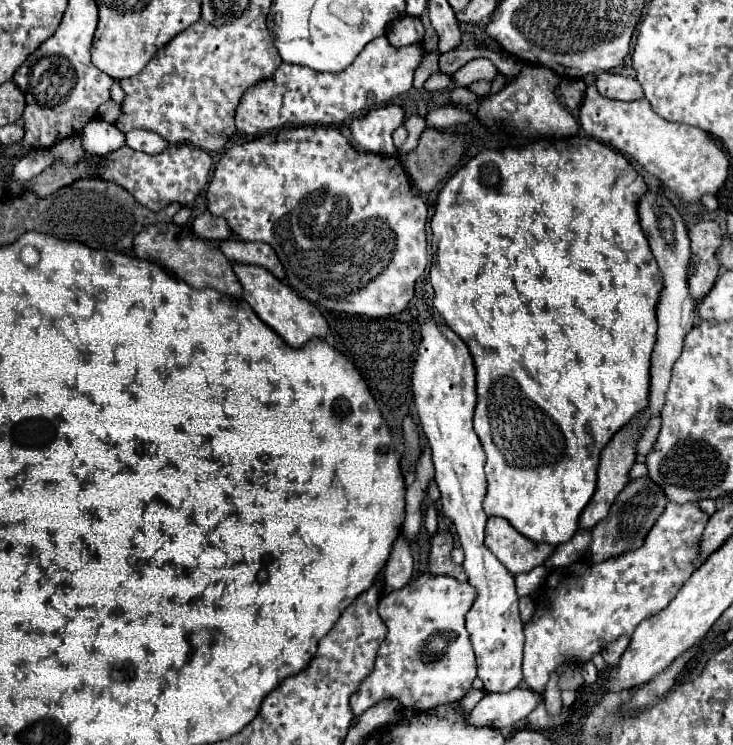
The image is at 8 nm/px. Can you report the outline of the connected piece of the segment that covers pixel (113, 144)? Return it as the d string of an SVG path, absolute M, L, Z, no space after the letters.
M93 120L81 134L83 150L89 154L106 155L125 146L125 134L111 122Z

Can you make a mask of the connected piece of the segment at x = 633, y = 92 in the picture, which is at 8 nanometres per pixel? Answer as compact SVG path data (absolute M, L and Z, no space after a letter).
M601 72L595 82L601 96L613 98L613 100L637 100L643 98L641 84L637 84L635 78L613 74L613 72Z

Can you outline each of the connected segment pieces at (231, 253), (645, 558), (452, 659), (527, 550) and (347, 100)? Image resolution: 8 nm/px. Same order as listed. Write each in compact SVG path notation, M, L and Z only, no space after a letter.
M225 240L219 242L221 252L237 264L255 264L261 266L265 270L269 270L273 276L277 276L279 280L285 276L283 266L277 258L277 254L273 252L273 248L265 242L243 242L243 240Z
M669 502L641 548L601 564L579 560L577 564L551 570L543 588L543 604L537 604L533 620L523 628L525 684L535 692L543 692L549 676L561 664L587 664L607 644L619 636L631 636L639 622L661 612L703 564L701 536L707 520L709 514L701 512L699 504Z
M431 572L417 574L401 590L393 590L379 602L387 636L377 652L375 668L351 696L353 716L361 716L381 700L399 700L401 708L429 710L461 700L477 678L475 656L465 630L465 614L473 606L475 590L467 582Z
M491 516L485 526L485 546L509 568L515 576L519 572L529 572L543 564L553 552L551 544L537 544L521 536L505 518Z
M385 36L367 44L343 72L315 72L307 66L281 64L275 74L249 88L235 112L235 124L245 134L265 134L277 128L335 126L355 112L377 108L413 86L413 72L423 56L423 46L393 48Z

